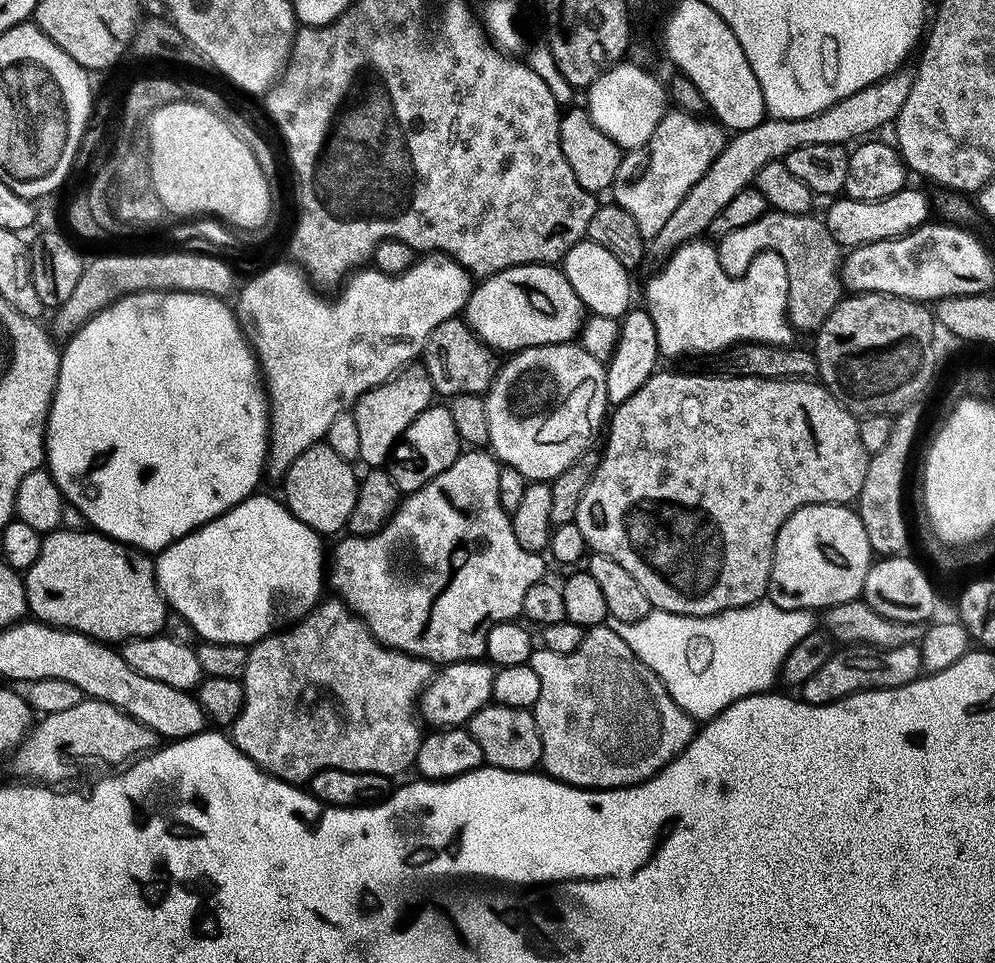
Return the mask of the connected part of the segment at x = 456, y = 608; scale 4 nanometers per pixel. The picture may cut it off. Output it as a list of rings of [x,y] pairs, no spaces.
[[[464,450],[461,451],[460,457],[454,461],[454,463],[447,468],[446,470],[442,470],[442,474],[438,474],[433,480],[429,482],[429,484],[424,484],[417,492],[407,493],[401,499],[400,503],[396,506],[396,511],[392,513],[392,517],[385,522],[385,524],[380,527],[380,531],[371,532],[368,536],[354,536],[351,534],[345,535],[343,538],[345,540],[340,540],[336,544],[336,549],[333,552],[330,552],[330,567],[326,572],[326,580],[332,583],[332,588],[337,597],[343,603],[347,604],[348,609],[357,616],[361,622],[363,622],[368,629],[372,631],[374,634],[374,638],[379,640],[380,643],[385,644],[387,648],[397,648],[400,652],[407,652],[409,656],[416,656],[419,660],[431,660],[433,665],[443,666],[445,664],[456,664],[459,660],[478,660],[481,659],[486,653],[486,638],[488,637],[488,632],[490,629],[495,626],[495,624],[501,624],[502,622],[506,622],[507,620],[516,620],[517,617],[523,613],[524,603],[526,602],[526,594],[530,590],[530,586],[534,586],[535,584],[541,583],[545,579],[544,576],[544,556],[538,552],[527,552],[526,550],[522,550],[522,546],[518,546],[518,538],[514,538],[514,530],[512,529],[512,518],[511,515],[506,511],[502,510],[502,506],[498,502],[498,494],[500,493],[500,470],[501,465],[498,463],[495,455],[491,451],[488,450]]]

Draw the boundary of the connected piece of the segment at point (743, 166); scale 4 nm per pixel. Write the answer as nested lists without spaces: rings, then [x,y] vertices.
[[[897,70],[885,76],[883,80],[878,80],[874,84],[868,84],[862,90],[850,94],[845,100],[840,100],[834,106],[830,106],[813,116],[807,116],[806,118],[782,118],[781,120],[766,118],[762,122],[758,122],[758,126],[750,126],[750,130],[742,130],[735,133],[725,143],[724,149],[718,154],[718,158],[714,158],[714,162],[710,164],[706,174],[694,184],[690,194],[686,194],[686,198],[682,198],[682,202],[678,202],[678,210],[674,210],[674,214],[670,214],[670,218],[666,218],[666,226],[662,226],[662,230],[658,230],[658,234],[647,241],[647,259],[649,261],[657,260],[657,262],[663,262],[673,252],[678,251],[683,244],[687,244],[689,240],[697,239],[704,232],[707,233],[711,229],[714,218],[718,218],[718,214],[722,214],[722,210],[726,210],[726,205],[730,202],[730,198],[734,198],[734,194],[738,194],[744,188],[749,187],[755,181],[759,171],[767,163],[772,163],[775,160],[783,161],[784,157],[790,154],[790,150],[798,150],[798,146],[830,144],[848,146],[861,138],[868,138],[873,134],[879,133],[876,131],[883,124],[891,125],[895,121],[896,115],[902,110],[902,102],[906,102],[906,94],[910,94],[913,73],[904,71]]]

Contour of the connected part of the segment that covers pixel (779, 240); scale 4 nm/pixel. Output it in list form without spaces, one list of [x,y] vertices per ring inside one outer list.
[[[769,210],[750,226],[726,234],[718,244],[720,262],[728,276],[741,277],[759,252],[776,252],[785,262],[789,271],[789,298],[792,302],[805,300],[808,309],[805,312],[791,313],[793,329],[811,333],[838,306],[842,298],[842,280],[838,273],[842,268],[842,249],[830,234],[819,215],[794,214]]]

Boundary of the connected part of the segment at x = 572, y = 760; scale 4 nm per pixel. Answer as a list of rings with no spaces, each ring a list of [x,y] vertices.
[[[606,626],[587,629],[578,650],[570,654],[558,654],[546,647],[537,647],[532,653],[530,663],[534,674],[538,674],[538,682],[540,683],[538,702],[530,709],[533,718],[536,720],[538,734],[542,742],[540,764],[543,771],[554,780],[561,780],[564,784],[571,784],[573,788],[591,788],[593,790],[630,788],[633,784],[641,784],[643,780],[655,776],[661,768],[665,768],[671,760],[679,756],[683,748],[692,741],[694,735],[692,717],[680,709],[678,702],[674,702],[674,698],[670,698],[670,694],[666,690],[664,683],[658,678],[658,674],[654,674],[654,670],[647,668],[634,654],[634,650],[630,650],[630,646],[626,646],[626,642],[622,642],[622,638],[618,638],[618,634],[614,634],[614,630],[610,630]]]

